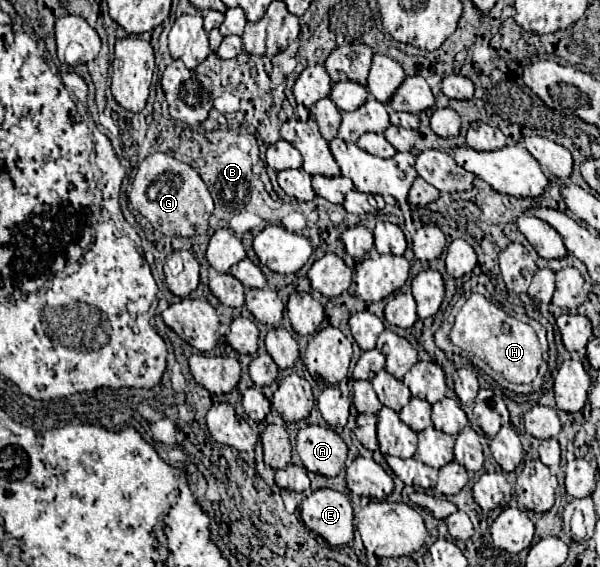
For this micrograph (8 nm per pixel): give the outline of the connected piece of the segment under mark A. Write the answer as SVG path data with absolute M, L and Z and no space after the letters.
M307 426L297 434L297 454L309 472L333 478L345 466L347 444L331 428Z

